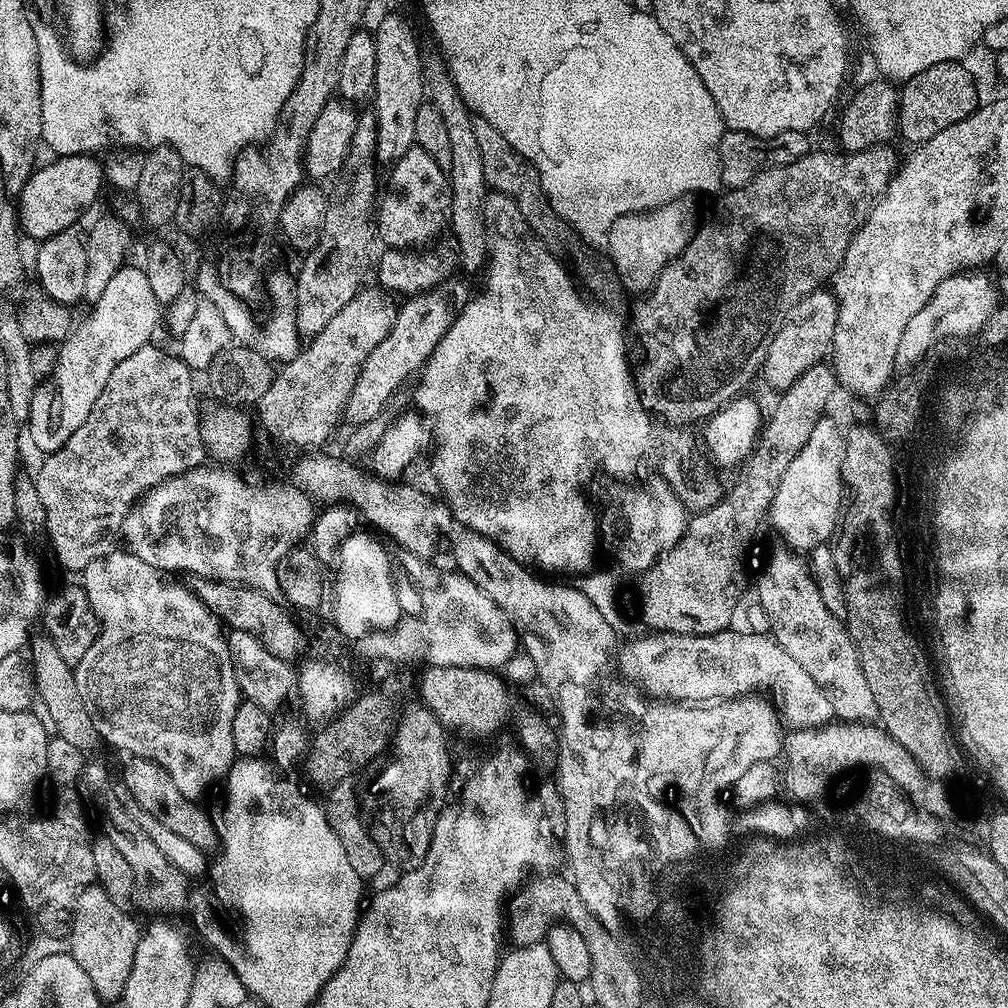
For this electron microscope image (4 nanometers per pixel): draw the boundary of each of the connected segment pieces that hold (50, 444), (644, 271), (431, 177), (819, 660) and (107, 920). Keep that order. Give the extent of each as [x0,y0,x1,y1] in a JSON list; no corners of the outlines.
[[26,264,162,454],[606,198,697,294],[374,146,451,250],[756,547,878,721],[66,883,141,1002]]

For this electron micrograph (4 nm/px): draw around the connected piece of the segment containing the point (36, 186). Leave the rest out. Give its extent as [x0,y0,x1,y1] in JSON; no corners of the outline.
[18,155,106,242]

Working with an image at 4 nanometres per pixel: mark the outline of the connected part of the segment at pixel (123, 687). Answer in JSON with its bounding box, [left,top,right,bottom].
[74,550,242,800]

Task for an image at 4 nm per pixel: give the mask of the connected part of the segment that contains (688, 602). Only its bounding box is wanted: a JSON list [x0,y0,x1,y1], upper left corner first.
[638,362,838,636]

